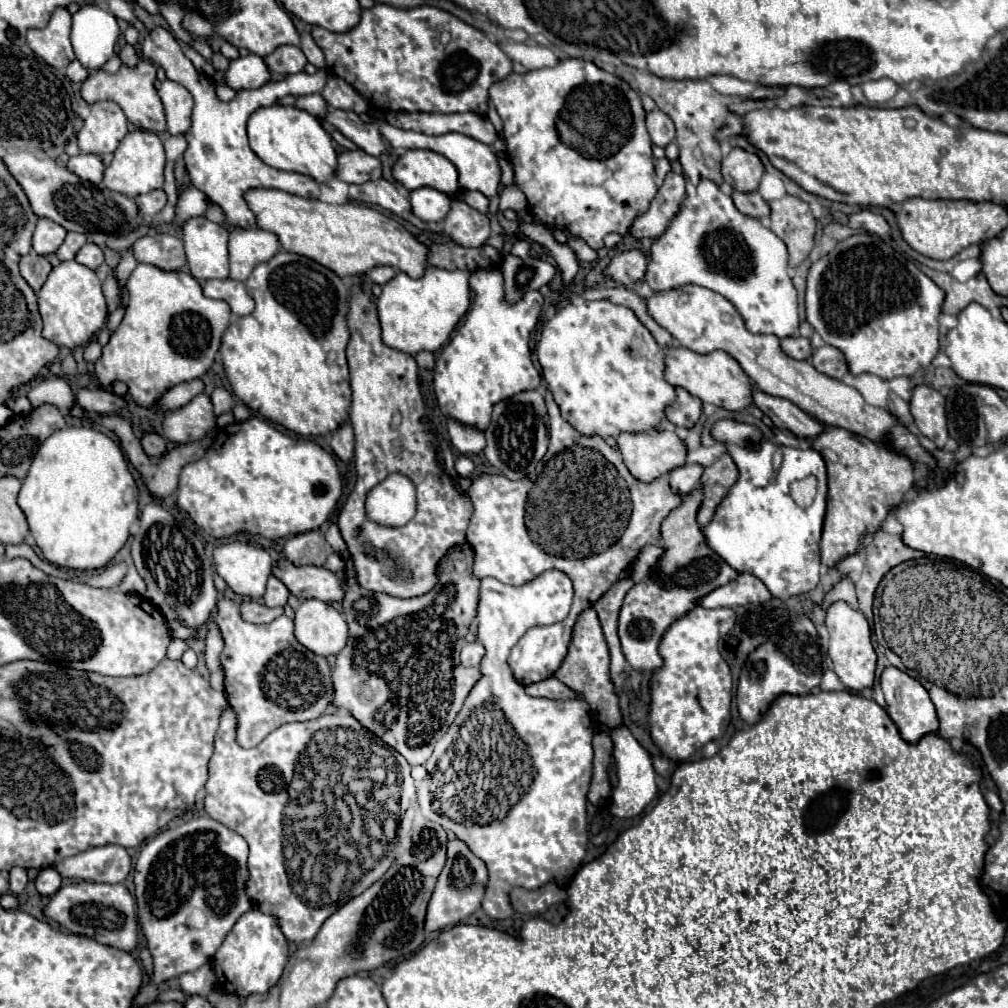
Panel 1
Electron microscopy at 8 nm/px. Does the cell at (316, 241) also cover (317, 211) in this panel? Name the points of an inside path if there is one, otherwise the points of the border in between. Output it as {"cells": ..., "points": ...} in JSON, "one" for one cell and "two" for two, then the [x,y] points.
{"cells":"one","points":[[313,226]]}

